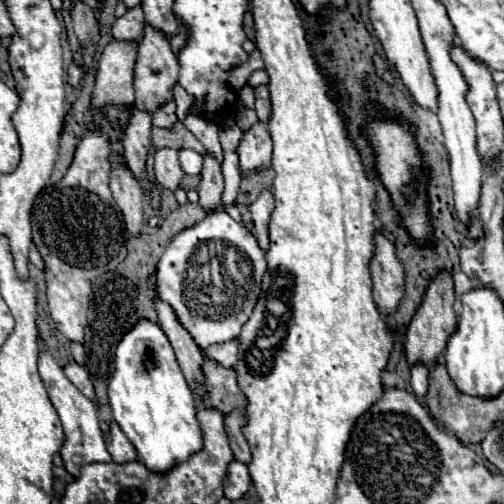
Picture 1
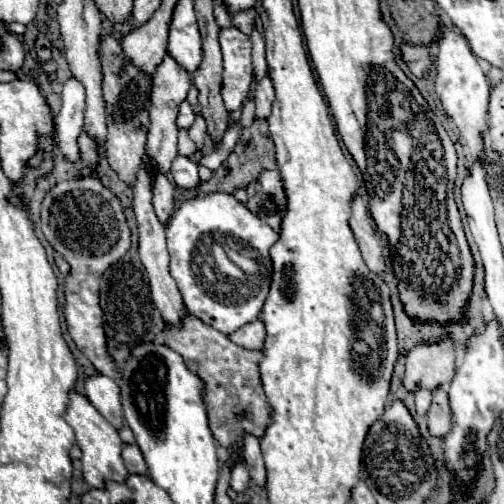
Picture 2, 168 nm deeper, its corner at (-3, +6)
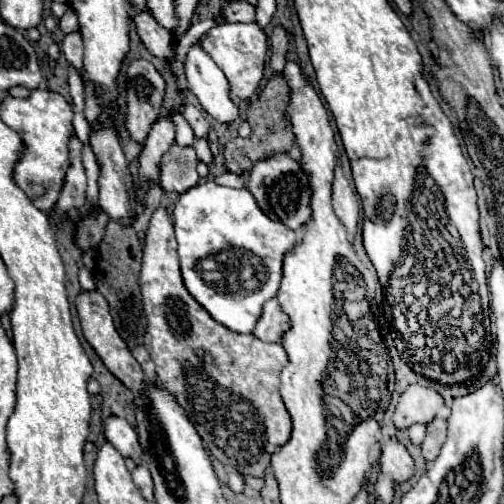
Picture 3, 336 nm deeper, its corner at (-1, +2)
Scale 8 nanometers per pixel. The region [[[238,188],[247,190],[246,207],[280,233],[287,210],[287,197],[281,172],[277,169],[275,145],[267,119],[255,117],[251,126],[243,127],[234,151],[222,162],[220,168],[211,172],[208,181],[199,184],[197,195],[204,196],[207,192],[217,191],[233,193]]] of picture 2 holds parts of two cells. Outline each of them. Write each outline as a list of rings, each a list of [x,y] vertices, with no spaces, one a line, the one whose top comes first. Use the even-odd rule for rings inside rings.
[[[255,117],[251,126],[243,127],[238,143],[228,159],[222,162],[220,168],[211,172],[211,178],[208,181],[199,184],[197,195],[204,196],[207,192],[217,191],[233,193],[238,188],[246,189],[251,182],[258,179],[263,170],[267,169],[277,169],[275,145],[267,119]]]
[[[267,169],[247,188],[246,207],[280,233],[286,215],[287,197],[279,169]]]

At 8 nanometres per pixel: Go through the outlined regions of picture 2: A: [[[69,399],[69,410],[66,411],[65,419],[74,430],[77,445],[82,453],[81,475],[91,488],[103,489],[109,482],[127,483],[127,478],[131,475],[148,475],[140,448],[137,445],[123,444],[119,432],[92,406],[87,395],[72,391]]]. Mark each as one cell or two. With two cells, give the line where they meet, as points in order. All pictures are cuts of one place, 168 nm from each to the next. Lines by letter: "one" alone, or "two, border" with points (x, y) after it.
A: two, border (123, 444), (121, 450), (123, 464), (131, 474)

